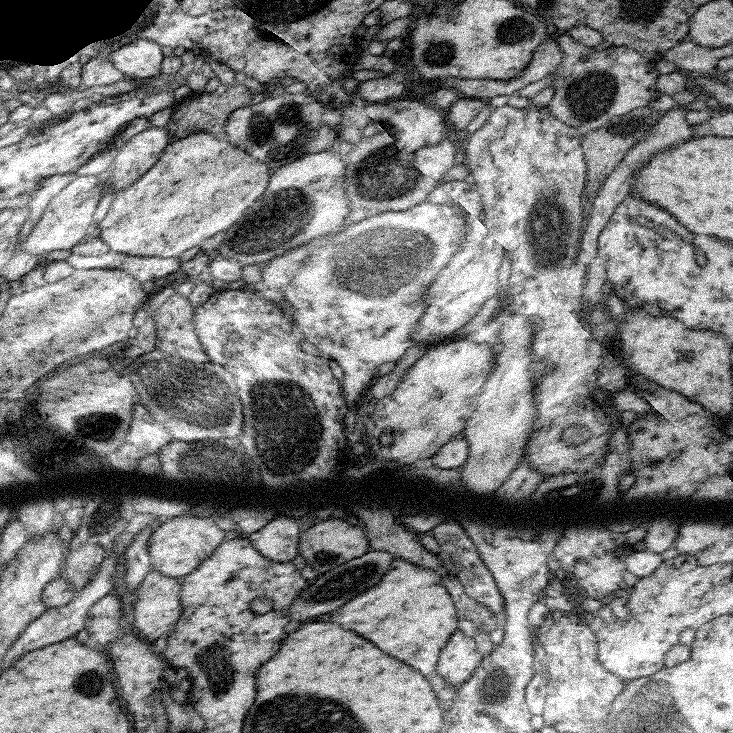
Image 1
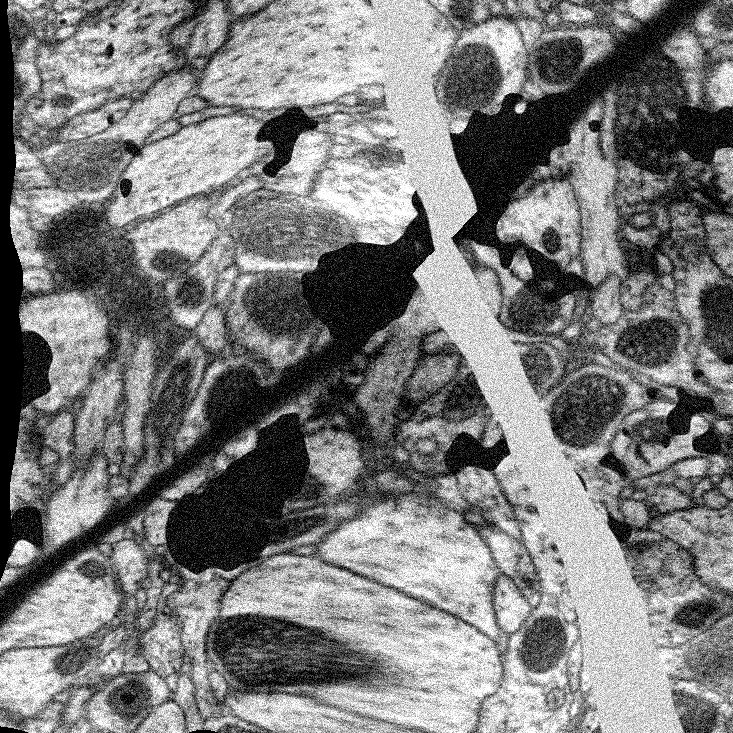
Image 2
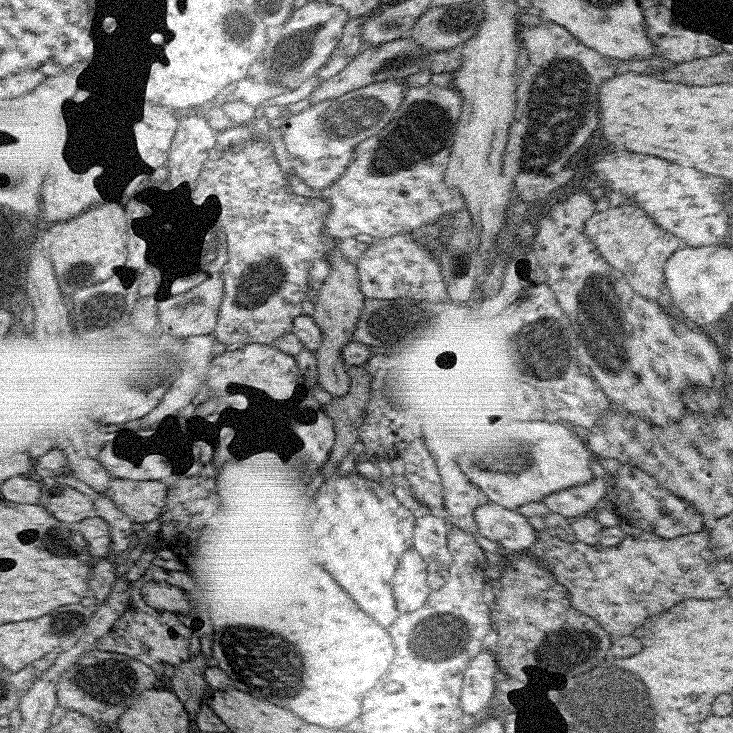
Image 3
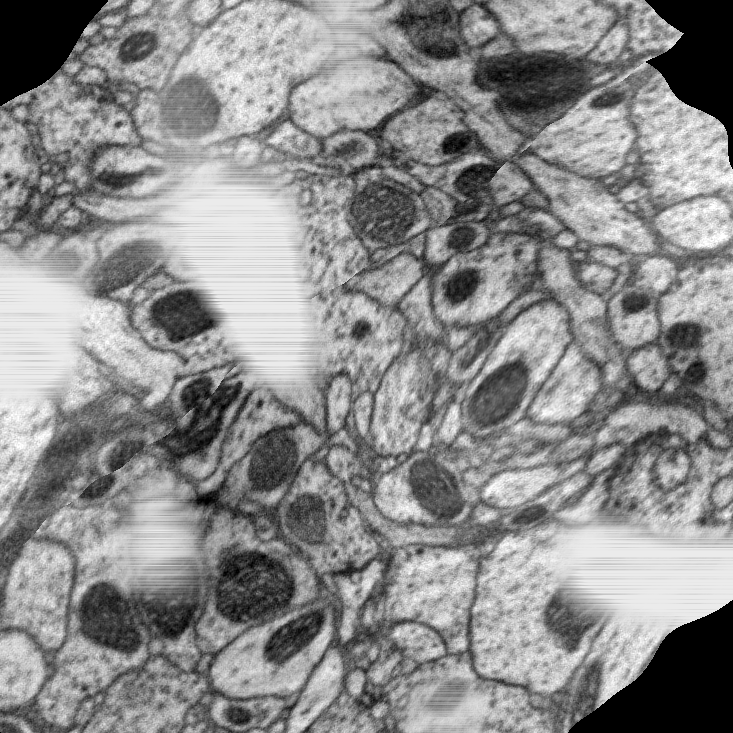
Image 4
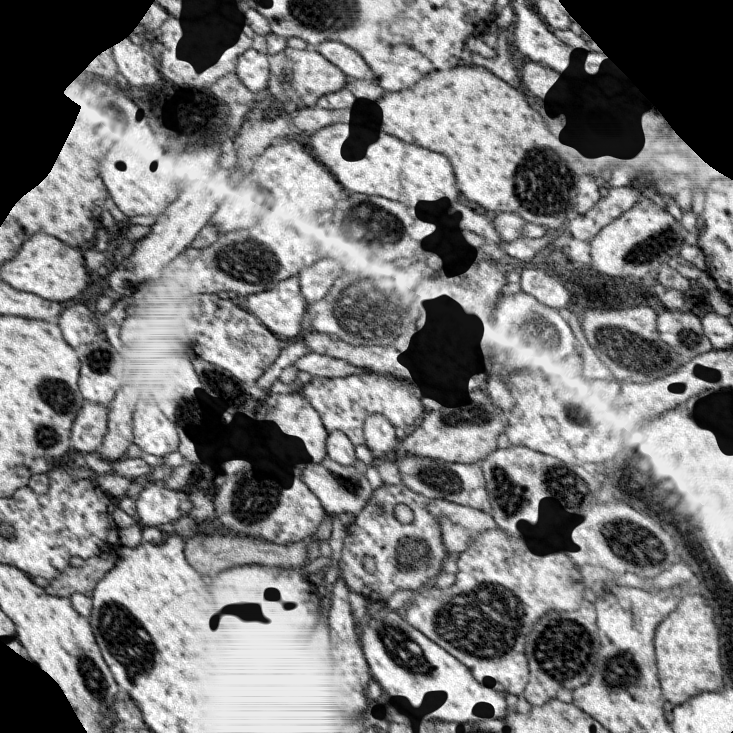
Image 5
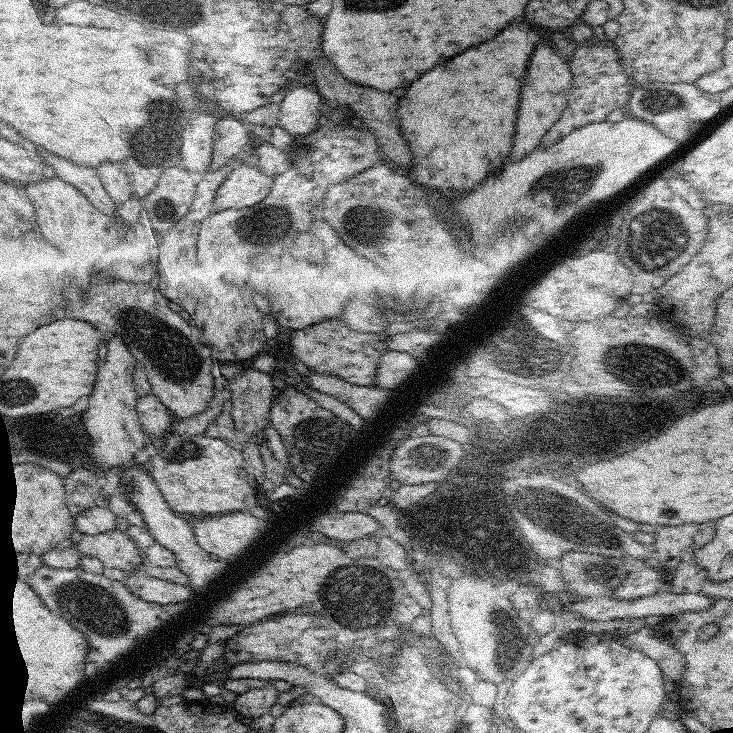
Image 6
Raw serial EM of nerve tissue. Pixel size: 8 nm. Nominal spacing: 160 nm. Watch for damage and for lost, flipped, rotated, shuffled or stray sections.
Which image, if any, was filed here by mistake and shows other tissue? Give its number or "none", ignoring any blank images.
none

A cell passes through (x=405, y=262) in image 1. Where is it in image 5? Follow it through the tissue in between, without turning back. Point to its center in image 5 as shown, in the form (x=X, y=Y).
(x=538, y=333)

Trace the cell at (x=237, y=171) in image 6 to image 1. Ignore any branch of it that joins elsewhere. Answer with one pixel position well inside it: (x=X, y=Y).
(x=158, y=609)

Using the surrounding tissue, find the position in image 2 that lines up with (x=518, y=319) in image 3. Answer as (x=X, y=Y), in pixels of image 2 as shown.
(x=634, y=307)

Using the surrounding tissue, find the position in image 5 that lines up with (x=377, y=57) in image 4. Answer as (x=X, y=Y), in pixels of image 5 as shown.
(x=342, y=116)

